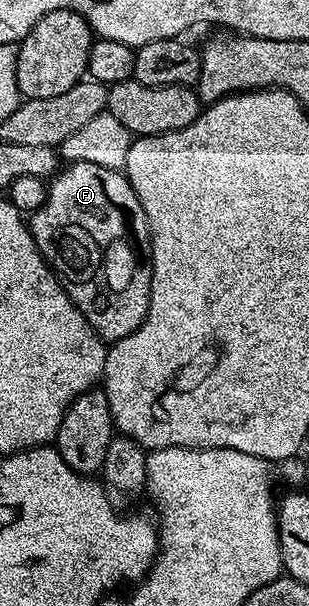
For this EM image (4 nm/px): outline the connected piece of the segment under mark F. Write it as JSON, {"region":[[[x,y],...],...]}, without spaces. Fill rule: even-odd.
{"region":[[[69,162],[54,174],[46,191],[44,207],[40,207],[34,212],[29,218],[28,224],[36,247],[42,252],[42,257],[54,270],[54,274],[57,275],[66,294],[72,299],[72,303],[76,303],[76,307],[84,315],[84,319],[88,319],[88,323],[98,332],[103,341],[113,343],[124,339],[124,335],[132,335],[132,331],[136,331],[136,327],[140,327],[140,323],[144,323],[146,312],[150,306],[150,228],[148,219],[144,215],[144,207],[140,207],[140,199],[136,195],[136,191],[132,191],[130,180],[126,178],[125,172],[108,167],[96,167],[96,163]]]}

